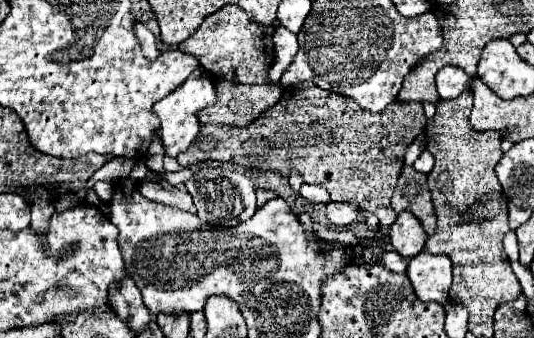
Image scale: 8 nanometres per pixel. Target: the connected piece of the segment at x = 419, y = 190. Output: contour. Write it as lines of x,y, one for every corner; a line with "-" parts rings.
403,167
399,175
399,183
391,197
391,207
397,213
411,211
421,221
427,235
433,235
437,217
435,217
431,193
427,187
427,175
415,171
413,167

